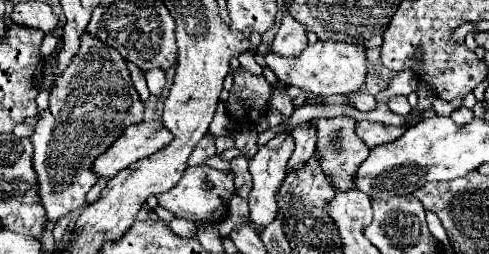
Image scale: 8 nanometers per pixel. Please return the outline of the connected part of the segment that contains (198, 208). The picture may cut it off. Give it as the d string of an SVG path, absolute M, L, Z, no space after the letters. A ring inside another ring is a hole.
M190 166L186 168L182 180L170 190L170 192L164 192L164 194L158 194L158 204L166 210L170 210L176 218L186 218L186 220L192 220L192 222L214 222L216 220L216 214L218 210L226 208L234 196L236 188L234 188L234 172L228 170L228 172L222 172L222 170L216 170L216 168L210 168L210 166ZM204 178L208 178L210 182L214 182L214 188L208 190L206 184L204 184Z

